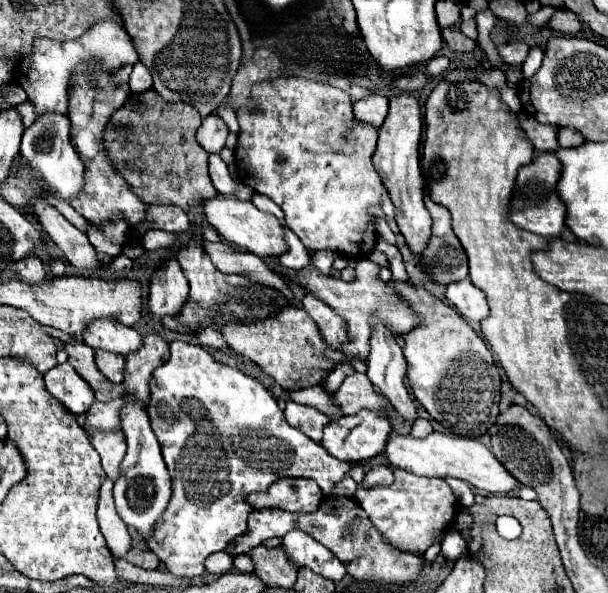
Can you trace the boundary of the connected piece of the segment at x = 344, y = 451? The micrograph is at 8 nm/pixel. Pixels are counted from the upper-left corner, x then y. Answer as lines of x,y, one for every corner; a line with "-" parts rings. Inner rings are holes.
358,412
354,416
342,416
338,420
332,420
324,428
324,438
322,446
336,456
338,460
348,460
348,462
364,462
368,458
374,458
376,454
384,452
388,436
390,436
392,424
388,418
376,416
376,412

